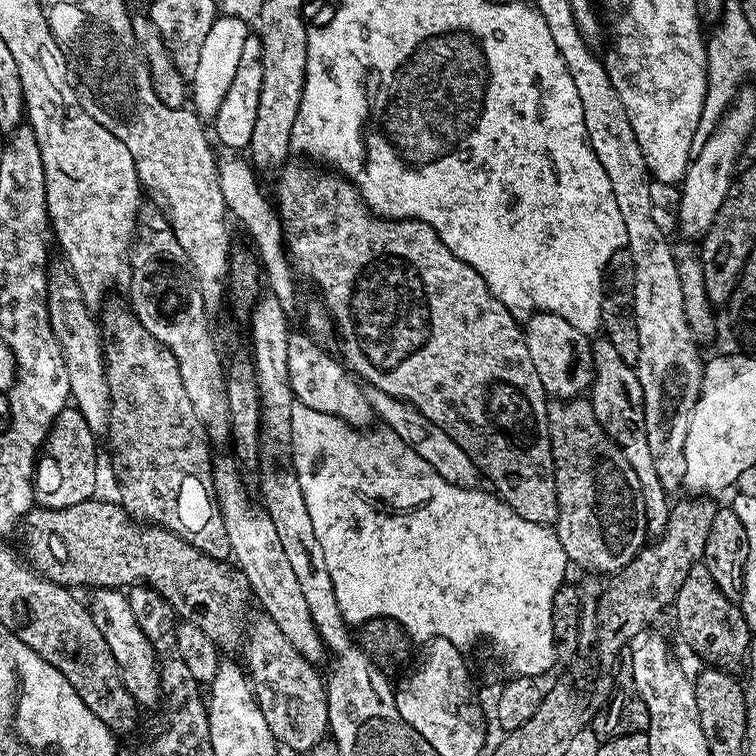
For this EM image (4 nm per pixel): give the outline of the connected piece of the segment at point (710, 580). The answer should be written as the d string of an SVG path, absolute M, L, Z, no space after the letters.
M701 562L690 570L676 595L674 611L680 623L680 632L684 640L696 652L704 652L704 656L713 665L725 670L735 669L735 664L745 663L748 649L753 647L753 629L748 627L744 617L744 609L739 603L732 601L729 593L722 591L718 582L710 574L707 563Z

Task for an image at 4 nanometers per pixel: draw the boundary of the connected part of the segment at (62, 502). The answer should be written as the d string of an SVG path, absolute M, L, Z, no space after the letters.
M75 406L63 408L58 418L52 423L52 431L44 442L39 453L34 473L34 500L41 508L65 508L78 506L78 502L86 502L97 495L96 492L96 442L97 435L93 434L86 424L85 418Z

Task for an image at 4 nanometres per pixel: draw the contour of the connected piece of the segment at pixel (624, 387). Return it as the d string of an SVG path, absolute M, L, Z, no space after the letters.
M600 338L600 341L597 339L593 343L592 366L592 409L606 434L610 434L610 438L619 446L622 454L626 454L626 462L630 462L634 474L638 474L638 482L642 482L648 532L657 538L663 535L667 528L670 496L665 492L662 478L658 478L658 470L654 470L654 458L650 456L650 442L644 421L644 391L636 377L636 369L633 365L622 362L622 358L618 358L618 350L614 350L607 338Z

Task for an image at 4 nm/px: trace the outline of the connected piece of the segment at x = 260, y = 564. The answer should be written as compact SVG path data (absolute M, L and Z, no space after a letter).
M217 459L212 470L216 483L216 500L220 503L220 513L226 522L226 538L230 538L231 559L244 577L247 591L256 595L262 612L278 624L290 645L311 662L319 662L326 656L324 639L320 637L319 630L310 618L310 608L306 606L298 578L294 578L290 558L286 558L286 550L282 550L278 530L274 530L274 522L263 507L256 505L255 508L252 505L252 500L236 473L237 461L232 460Z

